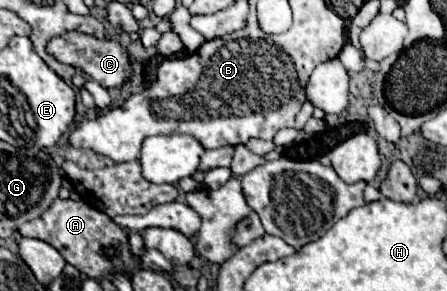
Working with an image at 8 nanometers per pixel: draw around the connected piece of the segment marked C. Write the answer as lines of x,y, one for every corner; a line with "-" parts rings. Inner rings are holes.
69,30
69,34
59,34
47,42
47,52
61,64
69,64
73,68
83,70
91,76
99,86
111,90
119,88
133,78
133,60
131,54
121,46
117,38
93,38
91,34
81,34
77,30

